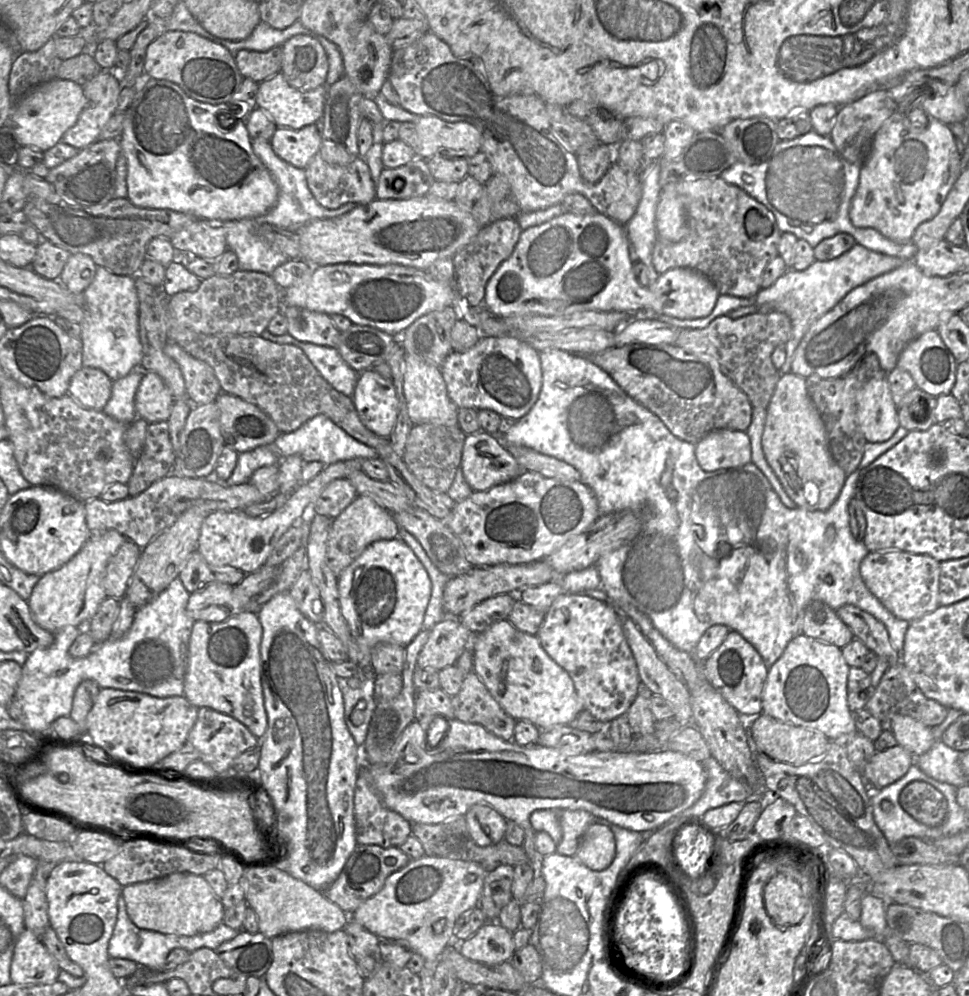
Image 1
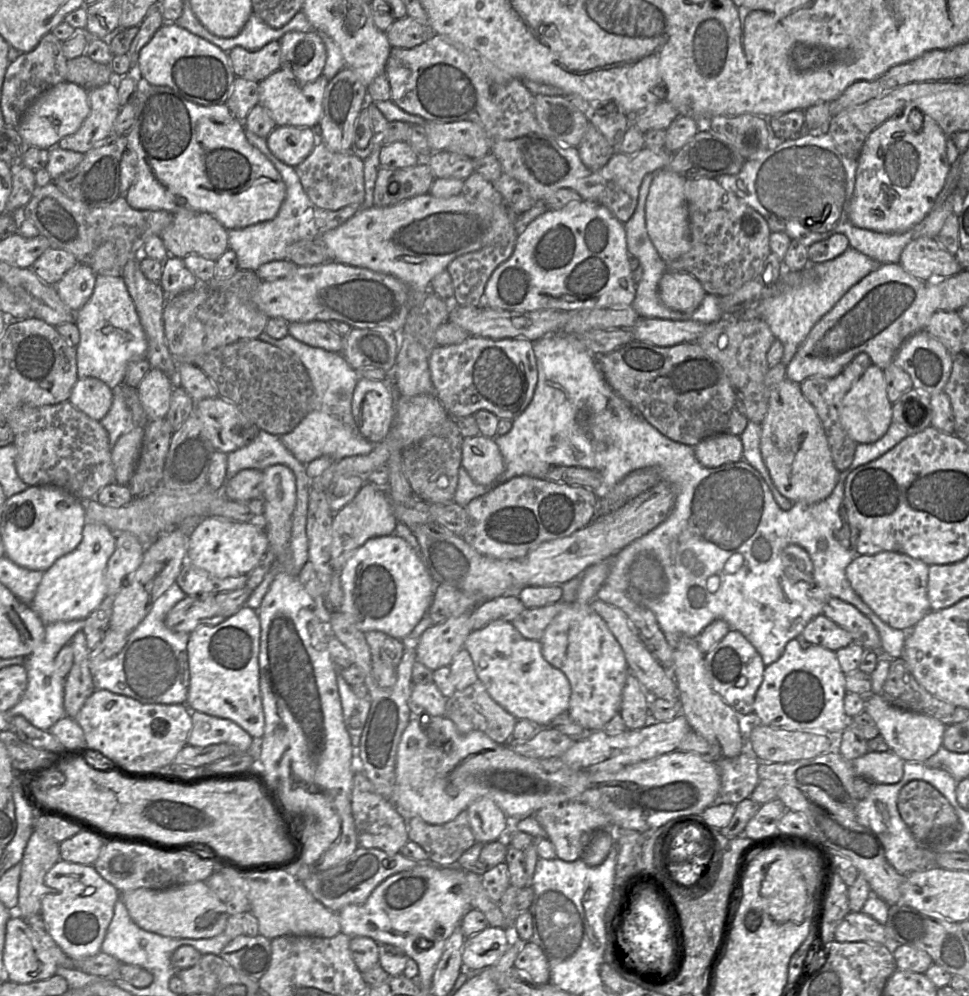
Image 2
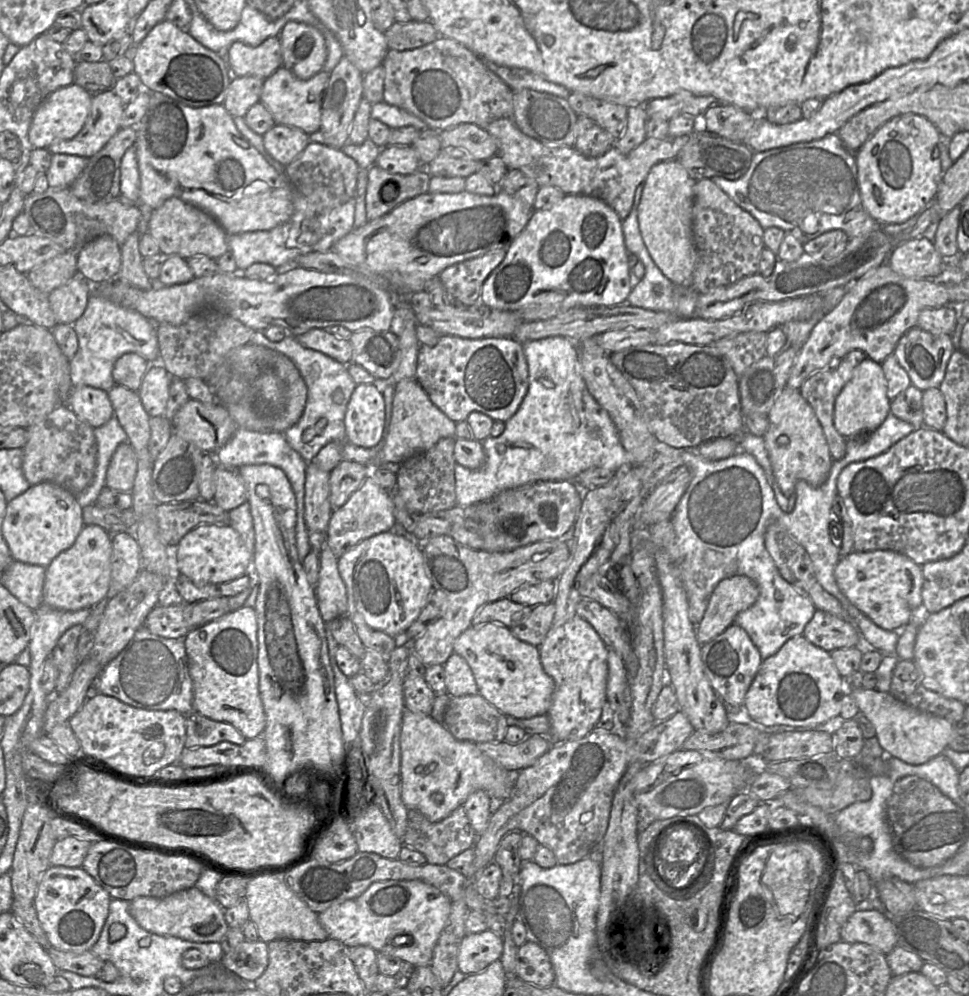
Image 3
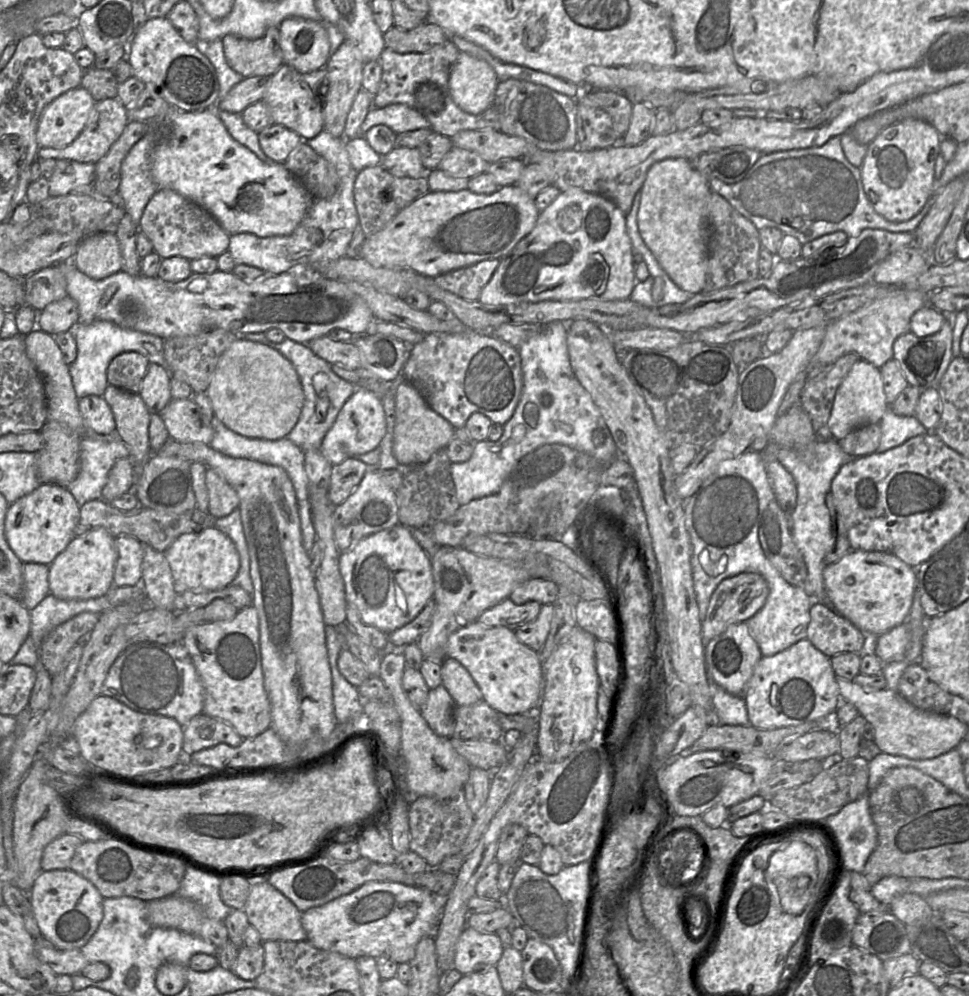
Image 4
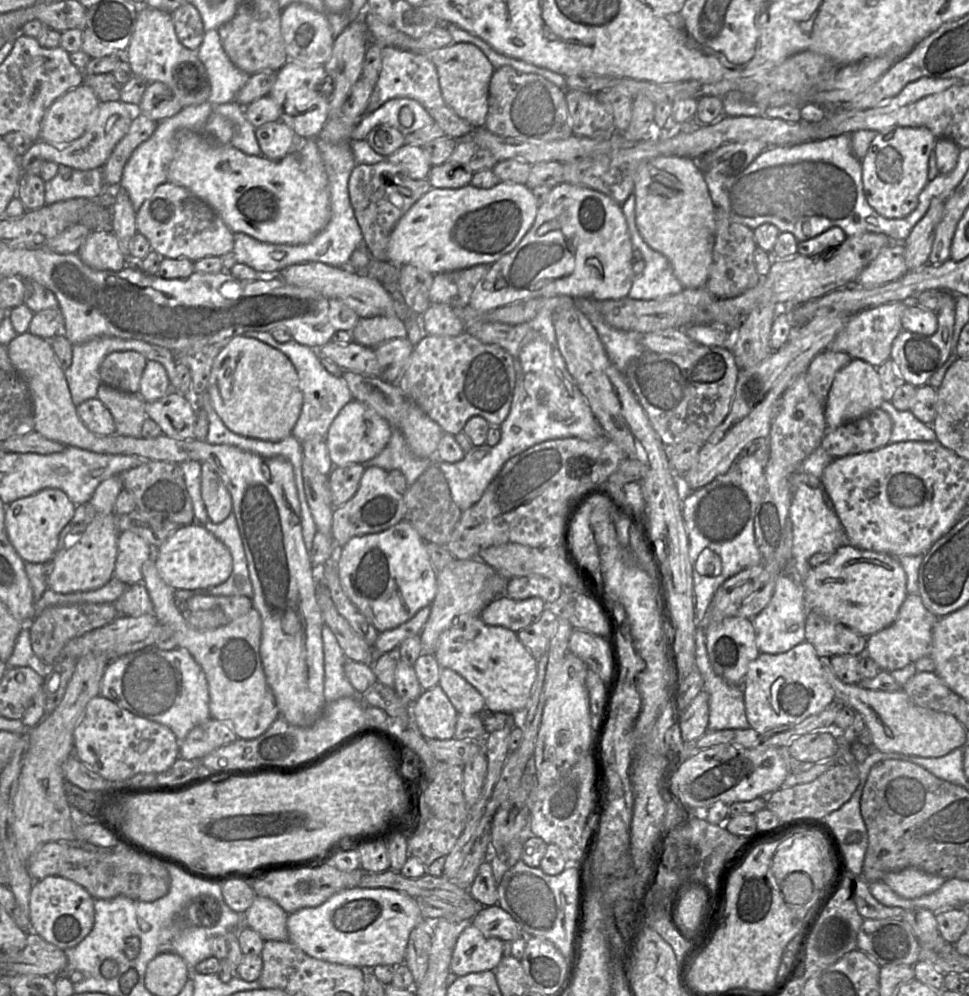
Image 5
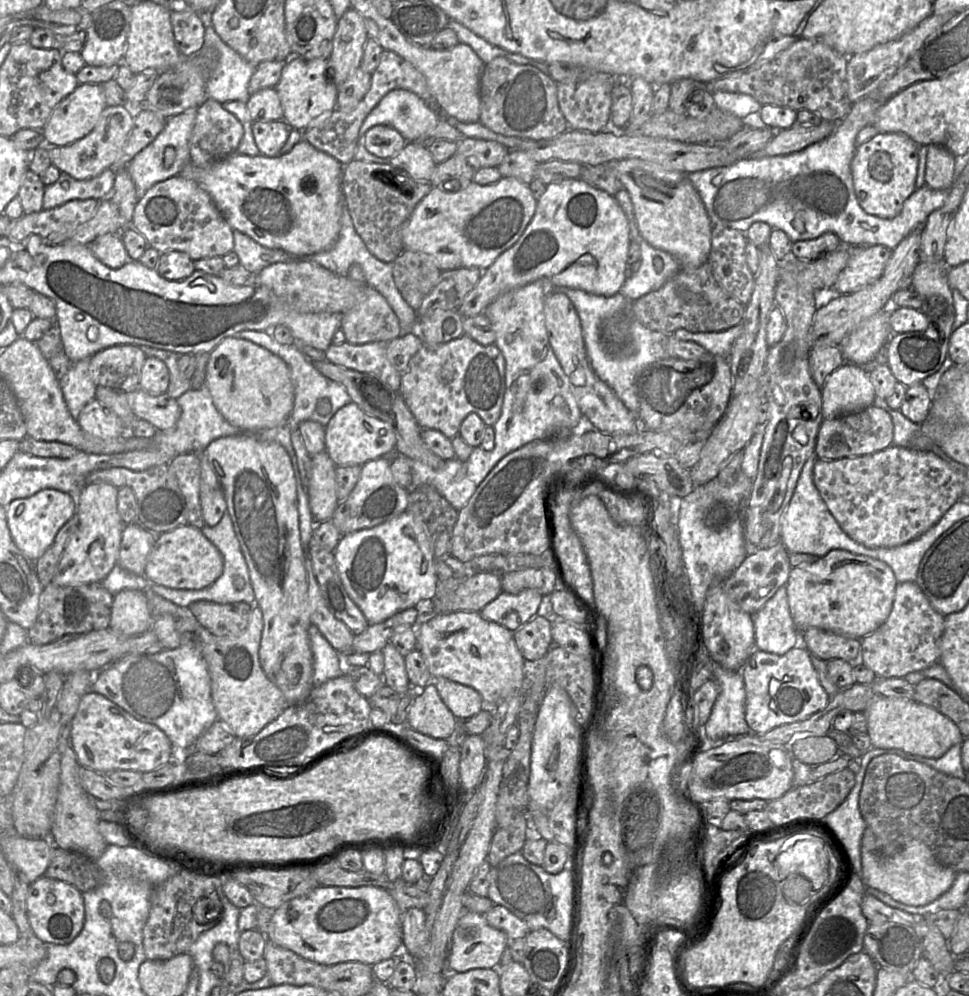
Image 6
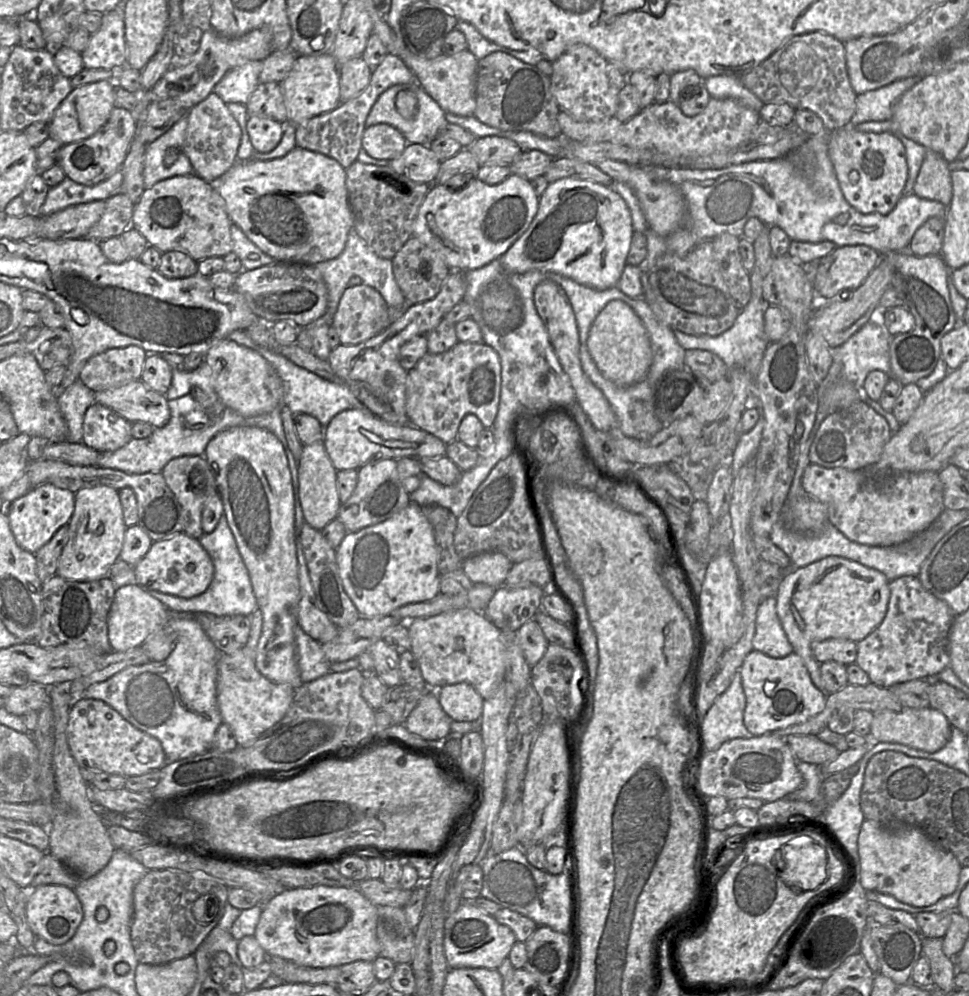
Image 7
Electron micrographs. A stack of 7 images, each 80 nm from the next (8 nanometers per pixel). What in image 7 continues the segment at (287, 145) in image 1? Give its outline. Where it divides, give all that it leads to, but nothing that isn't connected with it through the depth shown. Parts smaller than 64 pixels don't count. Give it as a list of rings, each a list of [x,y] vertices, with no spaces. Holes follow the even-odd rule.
[[[250,115],[247,120],[247,131],[255,151],[272,151],[281,141],[284,125],[270,118]]]

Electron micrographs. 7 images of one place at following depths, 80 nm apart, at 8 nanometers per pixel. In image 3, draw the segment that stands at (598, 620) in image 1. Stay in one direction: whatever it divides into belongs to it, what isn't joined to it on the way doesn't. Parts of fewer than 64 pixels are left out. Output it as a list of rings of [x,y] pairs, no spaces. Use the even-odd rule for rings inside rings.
[[[575,615],[559,627],[551,627],[539,646],[544,671],[554,681],[551,706],[547,712],[552,745],[578,740],[597,725],[607,702],[608,647],[589,622]]]

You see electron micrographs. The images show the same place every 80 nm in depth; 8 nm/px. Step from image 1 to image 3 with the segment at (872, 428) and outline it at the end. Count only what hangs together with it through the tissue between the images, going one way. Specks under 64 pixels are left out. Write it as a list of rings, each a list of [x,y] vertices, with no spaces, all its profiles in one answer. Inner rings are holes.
[[[866,358],[854,370],[852,378],[835,400],[834,426],[844,438],[857,438],[874,432],[890,413],[887,380],[882,365]]]

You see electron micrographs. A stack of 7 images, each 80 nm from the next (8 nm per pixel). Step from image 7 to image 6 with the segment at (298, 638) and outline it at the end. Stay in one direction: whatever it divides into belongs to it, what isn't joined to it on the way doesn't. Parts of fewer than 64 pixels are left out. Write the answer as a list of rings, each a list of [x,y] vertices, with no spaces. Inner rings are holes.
[[[311,624],[308,630],[313,654],[313,685],[320,686],[330,679],[346,675],[342,655],[337,652],[319,629]]]

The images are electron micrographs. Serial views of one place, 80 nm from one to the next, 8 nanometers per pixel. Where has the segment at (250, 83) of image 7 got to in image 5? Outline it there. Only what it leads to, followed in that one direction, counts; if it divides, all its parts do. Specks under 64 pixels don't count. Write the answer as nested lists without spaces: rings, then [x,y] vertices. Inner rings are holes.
[[[217,30],[205,32],[197,55],[205,67],[211,85],[208,102],[218,105],[235,101],[250,75],[238,69],[229,60]]]

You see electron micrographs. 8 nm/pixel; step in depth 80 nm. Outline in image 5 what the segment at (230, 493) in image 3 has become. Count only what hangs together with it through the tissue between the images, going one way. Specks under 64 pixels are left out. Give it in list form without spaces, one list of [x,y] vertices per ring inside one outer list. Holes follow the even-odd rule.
[[[206,462],[201,463],[201,495],[209,521],[220,523],[232,513],[233,505],[229,491]]]

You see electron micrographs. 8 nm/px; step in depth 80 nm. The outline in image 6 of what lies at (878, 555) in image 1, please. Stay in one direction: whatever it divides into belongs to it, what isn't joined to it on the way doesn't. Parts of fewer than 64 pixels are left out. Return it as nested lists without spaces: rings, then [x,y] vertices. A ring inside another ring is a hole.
[[[836,549],[812,564],[792,568],[786,589],[790,613],[801,635],[808,628],[815,627],[861,640],[878,629],[889,617],[897,585],[893,570],[885,562]]]

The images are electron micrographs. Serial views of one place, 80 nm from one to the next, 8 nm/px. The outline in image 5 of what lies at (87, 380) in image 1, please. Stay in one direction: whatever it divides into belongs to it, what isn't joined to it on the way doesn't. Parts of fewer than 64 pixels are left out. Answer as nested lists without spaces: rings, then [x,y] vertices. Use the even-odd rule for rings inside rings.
[[[98,398],[84,401],[77,407],[77,412],[80,420],[92,433],[100,436],[116,434],[112,414]]]

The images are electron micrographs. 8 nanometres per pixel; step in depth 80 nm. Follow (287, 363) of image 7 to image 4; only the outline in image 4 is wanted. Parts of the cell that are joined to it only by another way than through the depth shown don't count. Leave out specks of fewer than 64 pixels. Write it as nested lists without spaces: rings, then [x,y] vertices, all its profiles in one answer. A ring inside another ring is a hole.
[[[249,333],[245,334],[244,338],[276,349],[292,363],[303,388],[304,402],[297,423],[286,437],[303,452],[320,450],[323,438],[357,386],[336,375],[331,369],[331,364],[318,357],[306,344],[289,338],[285,338],[281,343],[274,343],[267,339],[264,333]]]

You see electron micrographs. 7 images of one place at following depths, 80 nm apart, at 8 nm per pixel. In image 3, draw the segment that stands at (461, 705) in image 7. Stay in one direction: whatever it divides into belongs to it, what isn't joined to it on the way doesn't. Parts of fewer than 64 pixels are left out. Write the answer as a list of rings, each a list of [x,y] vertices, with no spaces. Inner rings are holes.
[[[456,653],[451,654],[443,667],[447,693],[451,697],[478,693],[478,687],[472,670],[462,656]]]

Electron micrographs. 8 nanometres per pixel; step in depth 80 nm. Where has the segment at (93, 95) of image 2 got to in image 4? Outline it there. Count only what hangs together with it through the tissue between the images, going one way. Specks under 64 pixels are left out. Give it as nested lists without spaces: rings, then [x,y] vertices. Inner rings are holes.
[[[118,98],[97,101],[85,128],[71,144],[63,148],[41,147],[38,150],[37,157],[38,159],[65,159],[81,163],[96,163],[109,151],[128,123],[128,107],[122,104]]]

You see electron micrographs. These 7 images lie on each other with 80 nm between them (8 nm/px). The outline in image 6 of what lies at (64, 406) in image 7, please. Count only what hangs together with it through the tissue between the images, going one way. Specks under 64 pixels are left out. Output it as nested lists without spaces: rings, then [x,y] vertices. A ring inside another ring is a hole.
[[[90,358],[83,359],[69,368],[60,380],[64,400],[72,417],[78,421],[81,410],[96,399],[97,386],[89,372]]]

